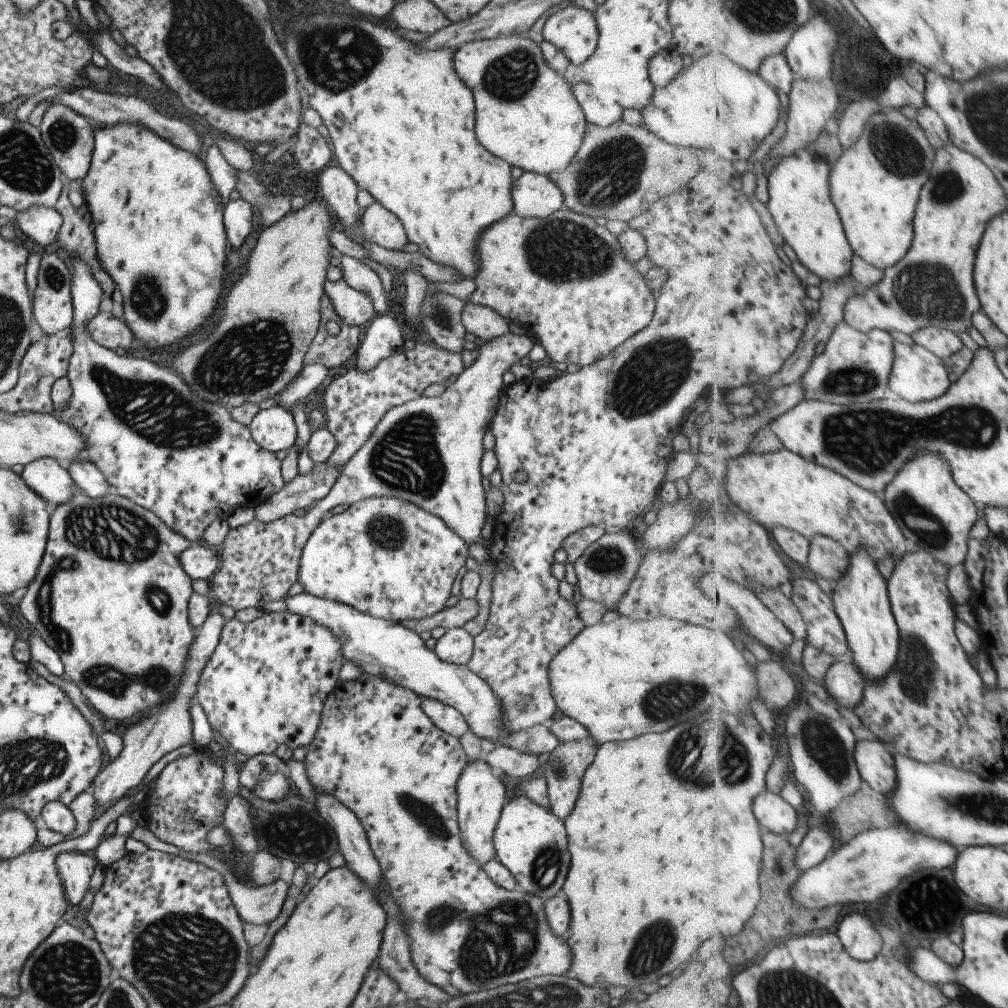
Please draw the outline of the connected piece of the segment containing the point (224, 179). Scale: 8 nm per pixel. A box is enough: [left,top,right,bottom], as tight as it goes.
[205,142,236,204]

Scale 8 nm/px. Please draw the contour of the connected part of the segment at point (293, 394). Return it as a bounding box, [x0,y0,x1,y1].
[275,364,332,410]

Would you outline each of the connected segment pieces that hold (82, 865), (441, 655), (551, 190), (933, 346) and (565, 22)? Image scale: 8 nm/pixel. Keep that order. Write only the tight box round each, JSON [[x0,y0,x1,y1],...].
[[54,851,97,909],[432,627,473,666],[511,170,562,218],[914,326,963,358],[541,3,598,64]]

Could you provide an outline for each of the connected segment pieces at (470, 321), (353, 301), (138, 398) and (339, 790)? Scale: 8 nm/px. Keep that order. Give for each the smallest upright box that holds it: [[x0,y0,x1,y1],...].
[[460,301,509,343],[323,279,376,326],[53,256,283,544],[303,674,571,994]]

